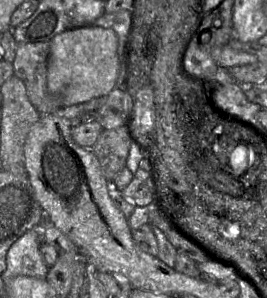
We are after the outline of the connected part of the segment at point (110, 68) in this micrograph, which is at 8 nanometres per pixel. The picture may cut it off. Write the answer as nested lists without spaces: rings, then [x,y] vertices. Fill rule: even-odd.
[[[82,26],[66,30],[49,41],[47,88],[61,98],[62,107],[106,97],[115,87],[120,71],[118,37],[112,29]]]

